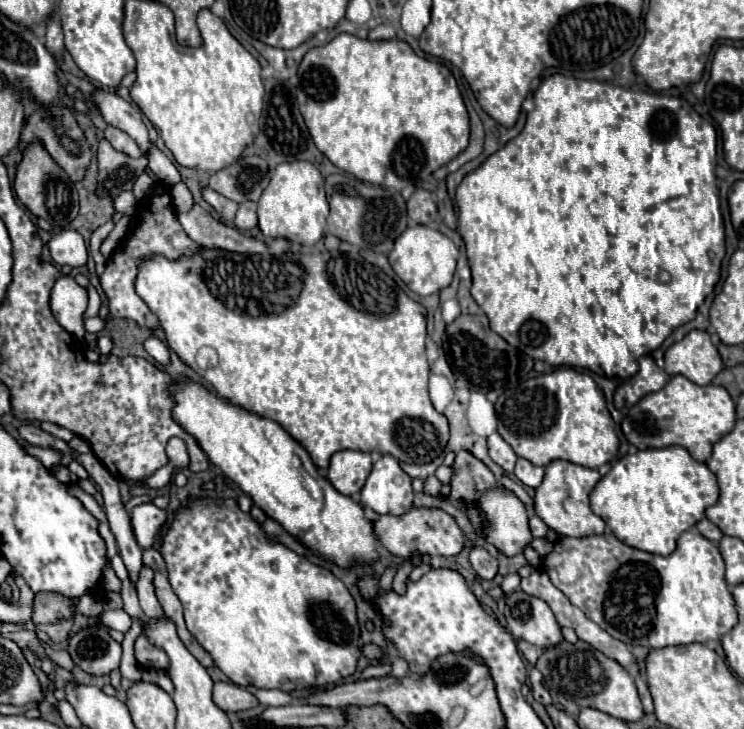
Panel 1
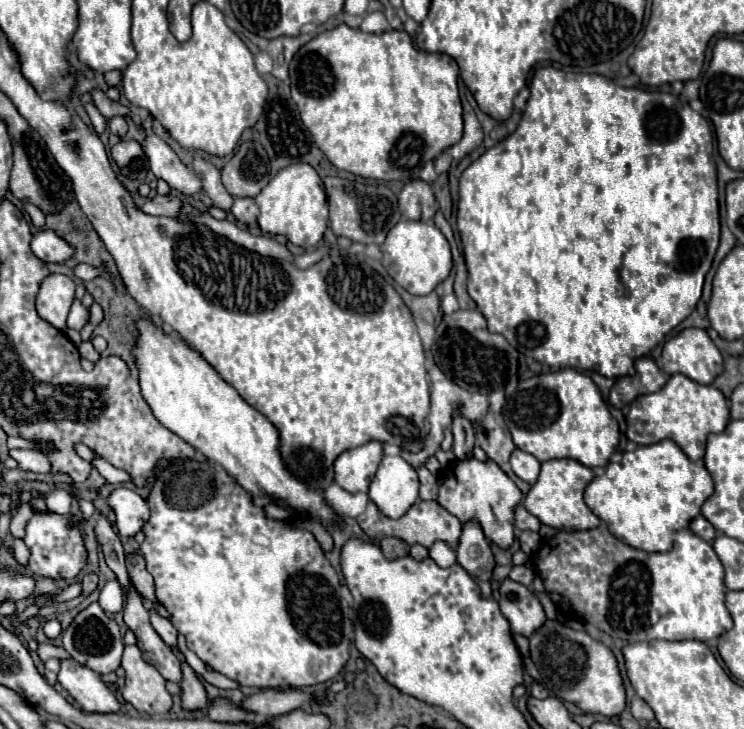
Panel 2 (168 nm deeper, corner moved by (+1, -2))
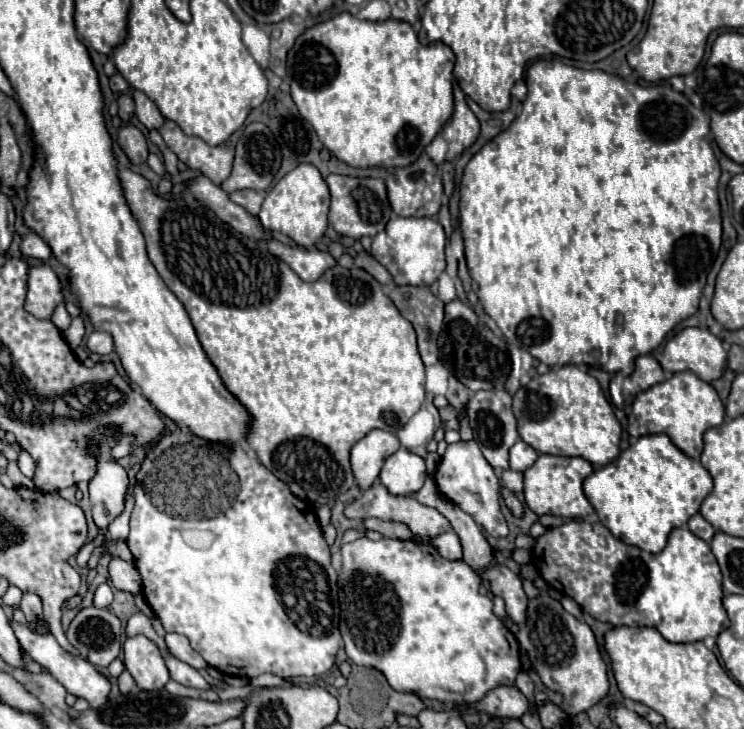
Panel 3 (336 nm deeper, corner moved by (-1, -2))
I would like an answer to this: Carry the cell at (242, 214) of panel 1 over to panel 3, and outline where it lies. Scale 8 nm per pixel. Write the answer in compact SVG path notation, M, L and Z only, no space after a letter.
M238 190L238 192L232 192L230 198L244 206L250 214L258 214L260 212L260 206L262 206L262 200L264 200L264 194L262 192L256 192L256 190Z

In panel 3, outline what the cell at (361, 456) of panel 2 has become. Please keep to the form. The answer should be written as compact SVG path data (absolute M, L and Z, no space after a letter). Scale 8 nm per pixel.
M370 430L362 440L358 440L352 448L352 470L356 476L356 484L366 490L374 484L380 474L384 460L400 448L398 436L386 430Z

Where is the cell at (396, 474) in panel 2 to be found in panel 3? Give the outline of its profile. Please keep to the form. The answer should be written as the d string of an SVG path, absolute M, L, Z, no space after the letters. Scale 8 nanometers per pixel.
M400 448L398 452L386 458L380 472L380 480L390 494L410 496L418 492L426 480L424 458Z

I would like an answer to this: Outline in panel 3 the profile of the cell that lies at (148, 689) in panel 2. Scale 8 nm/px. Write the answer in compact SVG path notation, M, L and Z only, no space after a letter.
M142 634L126 638L124 666L142 690L160 690L170 680L158 646Z

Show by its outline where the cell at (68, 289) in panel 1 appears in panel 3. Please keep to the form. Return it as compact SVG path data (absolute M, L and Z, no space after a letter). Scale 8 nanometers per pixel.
M48 264L28 266L28 296L24 308L34 316L48 320L62 302L62 282Z

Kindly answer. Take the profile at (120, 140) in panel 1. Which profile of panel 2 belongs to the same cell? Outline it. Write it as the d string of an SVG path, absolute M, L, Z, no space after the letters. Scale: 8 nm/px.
M114 116L114 118L110 118L110 132L114 134L114 136L120 136L120 138L124 138L126 136L126 132L128 132L128 124L126 124L126 120L122 118L122 116Z

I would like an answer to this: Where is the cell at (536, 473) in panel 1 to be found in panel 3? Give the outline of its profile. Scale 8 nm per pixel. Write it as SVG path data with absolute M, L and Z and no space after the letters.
M518 440L512 448L510 448L510 468L524 472L528 466L532 466L538 458L538 452L528 446L524 440Z

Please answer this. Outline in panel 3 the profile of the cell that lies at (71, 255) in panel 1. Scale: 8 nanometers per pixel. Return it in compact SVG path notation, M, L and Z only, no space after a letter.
M26 234L20 242L20 252L24 258L34 258L40 262L46 262L52 258L52 252L48 248L48 244L38 236L38 234Z

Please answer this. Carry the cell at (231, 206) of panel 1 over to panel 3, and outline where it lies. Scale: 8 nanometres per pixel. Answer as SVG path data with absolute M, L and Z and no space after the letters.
M164 120L164 124L158 128L162 134L162 140L166 146L188 166L194 170L200 170L204 176L208 176L216 186L220 186L232 170L234 160L234 148L220 144L220 146L208 146L202 138L186 136L180 126L172 120Z

